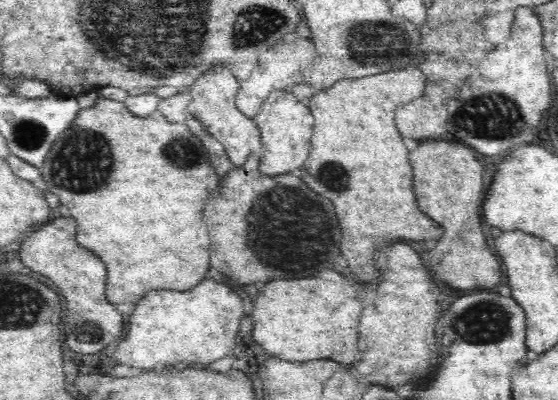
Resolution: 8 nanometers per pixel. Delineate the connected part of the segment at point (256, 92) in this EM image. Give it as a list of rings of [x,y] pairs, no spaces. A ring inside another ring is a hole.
[[[287,36],[291,42],[283,42],[279,40],[275,48],[269,48],[267,52],[261,54],[257,68],[253,70],[251,76],[247,80],[240,81],[240,89],[236,97],[237,108],[251,119],[257,116],[263,100],[267,100],[269,92],[273,90],[285,91],[290,90],[291,86],[301,82],[306,77],[307,72],[303,72],[307,68],[307,64],[311,64],[315,58],[315,45],[311,38],[303,36]]]

